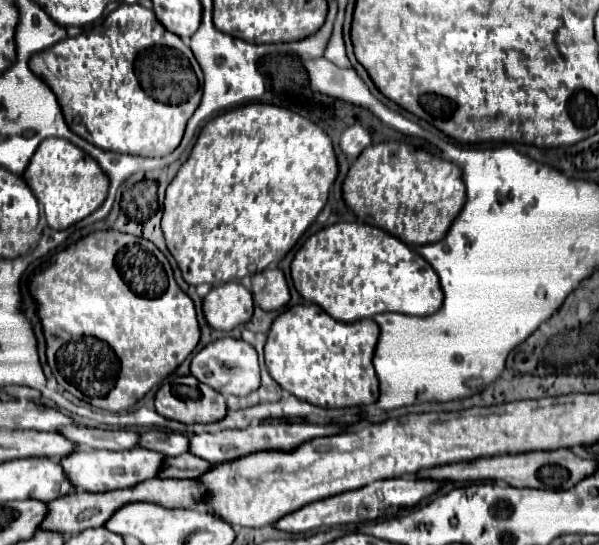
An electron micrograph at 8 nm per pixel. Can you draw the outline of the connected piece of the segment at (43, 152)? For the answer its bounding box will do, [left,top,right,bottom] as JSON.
[24,138,108,230]

